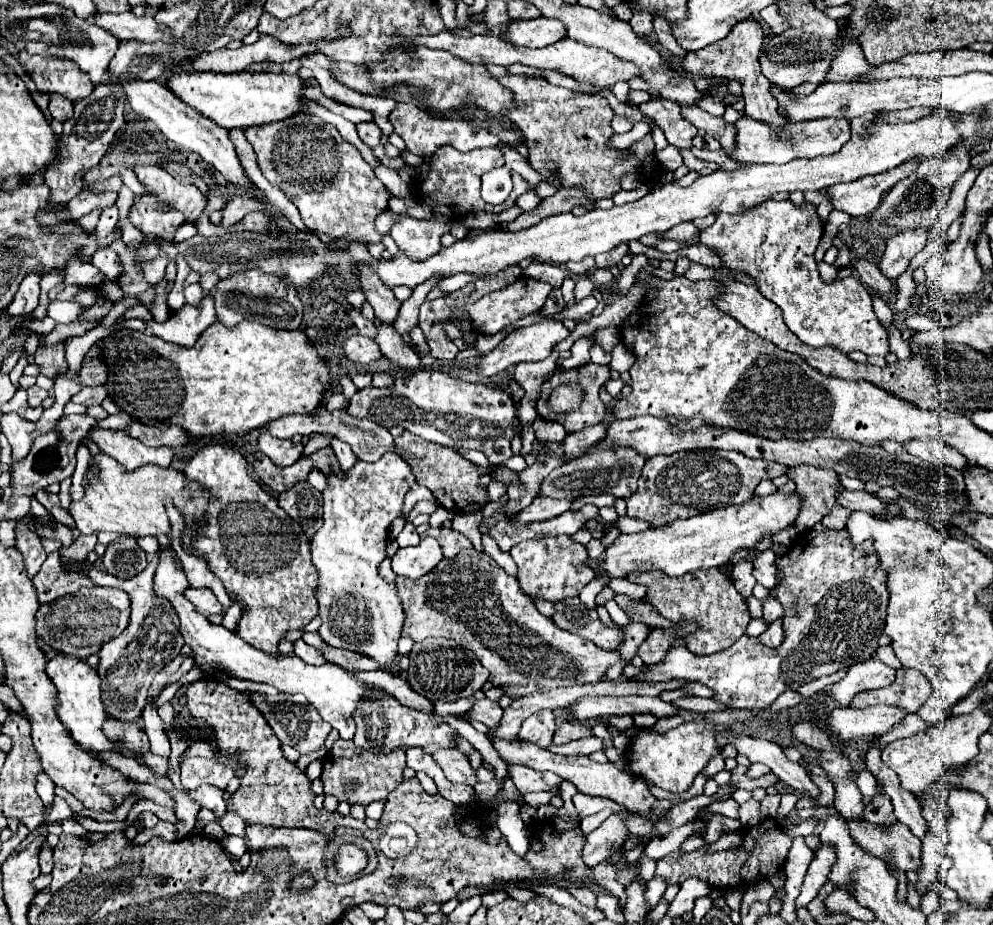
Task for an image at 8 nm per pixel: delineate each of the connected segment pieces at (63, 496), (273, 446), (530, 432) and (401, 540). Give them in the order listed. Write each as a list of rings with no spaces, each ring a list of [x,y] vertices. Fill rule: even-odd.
[[[67,478],[63,480],[60,484],[60,491],[58,493],[59,499],[60,499],[60,505],[62,508],[68,511],[69,506],[72,502],[70,498],[70,486],[71,486],[71,478]]]
[[[268,432],[260,434],[258,450],[266,454],[276,466],[290,466],[302,456],[302,444],[294,444],[290,440],[278,440]]]
[[[526,424],[524,428],[522,428],[522,456],[524,454],[528,454],[530,450],[532,450],[532,442],[534,442],[534,428],[532,428],[532,424]]]
[[[408,522],[408,524],[404,526],[404,530],[398,534],[396,542],[398,542],[400,546],[416,546],[416,544],[420,542],[420,536],[418,536],[418,532],[416,532],[416,526]]]

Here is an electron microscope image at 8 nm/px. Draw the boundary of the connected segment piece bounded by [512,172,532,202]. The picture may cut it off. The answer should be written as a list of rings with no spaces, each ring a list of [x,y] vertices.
[[[512,172],[512,182],[514,182],[514,190],[512,190],[512,194],[514,194],[514,196],[512,196],[514,202],[516,202],[516,198],[518,198],[520,194],[532,190],[532,184],[530,184],[526,178],[522,178],[518,172]]]

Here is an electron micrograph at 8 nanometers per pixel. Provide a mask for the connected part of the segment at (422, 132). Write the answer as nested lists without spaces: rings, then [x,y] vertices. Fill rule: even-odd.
[[[398,102],[396,108],[390,112],[390,122],[394,126],[394,132],[406,142],[406,148],[412,154],[420,154],[420,156],[432,156],[436,148],[450,144],[454,148],[462,148],[460,152],[470,152],[476,148],[484,148],[484,146],[496,146],[500,142],[500,138],[492,136],[490,132],[486,132],[484,128],[474,128],[466,122],[456,122],[456,120],[446,120],[446,118],[434,118],[428,112],[420,110],[414,104],[408,102]]]

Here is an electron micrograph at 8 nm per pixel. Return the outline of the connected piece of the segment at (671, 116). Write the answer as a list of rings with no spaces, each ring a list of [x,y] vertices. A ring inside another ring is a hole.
[[[650,100],[650,102],[640,104],[640,110],[650,120],[656,120],[654,124],[658,124],[664,130],[666,140],[672,146],[676,146],[680,150],[692,148],[692,138],[696,136],[696,128],[690,122],[682,120],[682,112],[680,112],[678,104],[674,104],[670,100]]]

